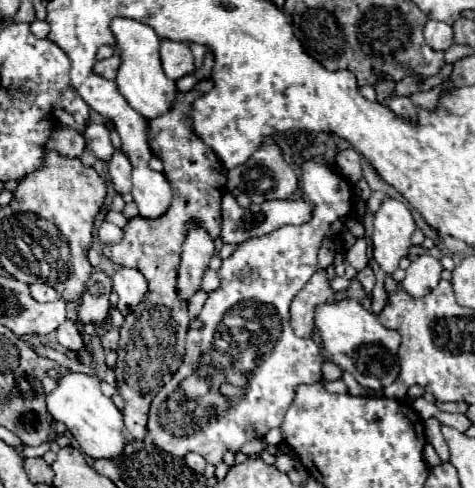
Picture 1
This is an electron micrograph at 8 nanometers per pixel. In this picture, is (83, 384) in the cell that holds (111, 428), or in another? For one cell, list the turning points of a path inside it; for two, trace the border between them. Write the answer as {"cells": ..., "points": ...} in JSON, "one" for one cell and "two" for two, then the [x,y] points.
{"cells":"one","points":[[91,404]]}

